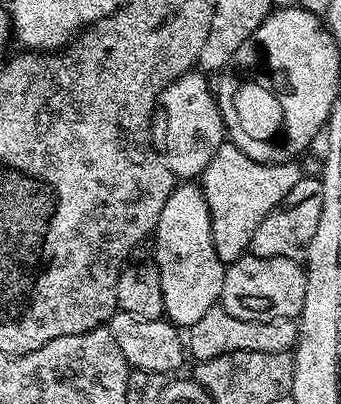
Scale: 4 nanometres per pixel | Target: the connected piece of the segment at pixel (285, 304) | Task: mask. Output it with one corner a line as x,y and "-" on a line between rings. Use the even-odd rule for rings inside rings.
249,253
225,266
219,306
223,307
226,313
230,313
230,317
238,317
242,321
296,321
299,320
305,301
306,273
295,259
263,259

